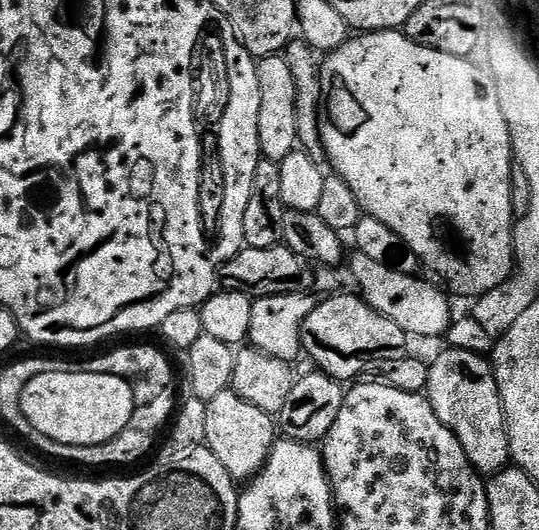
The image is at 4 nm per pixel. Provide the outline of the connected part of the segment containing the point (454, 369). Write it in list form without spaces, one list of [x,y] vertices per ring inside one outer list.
[[[452,347],[444,348],[429,363],[425,393],[435,415],[458,436],[463,451],[479,473],[493,474],[509,463],[511,454],[504,405],[492,365],[483,355]]]

